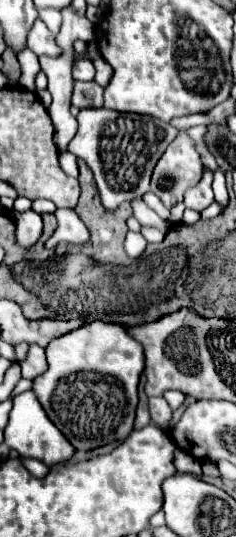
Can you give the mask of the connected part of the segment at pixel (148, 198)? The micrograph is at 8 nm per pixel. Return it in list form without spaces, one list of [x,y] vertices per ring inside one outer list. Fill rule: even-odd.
[[[147,192],[147,194],[143,196],[143,200],[145,200],[145,202],[147,202],[147,206],[149,206],[149,208],[153,208],[153,210],[163,218],[163,220],[167,220],[167,218],[169,218],[169,210],[161,204],[161,200],[159,200],[153,192]]]

